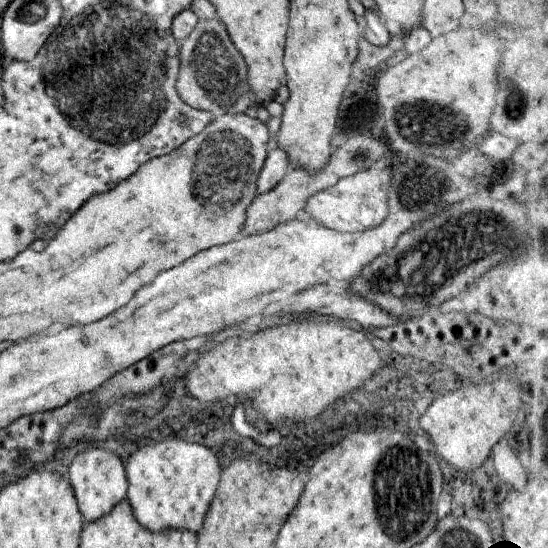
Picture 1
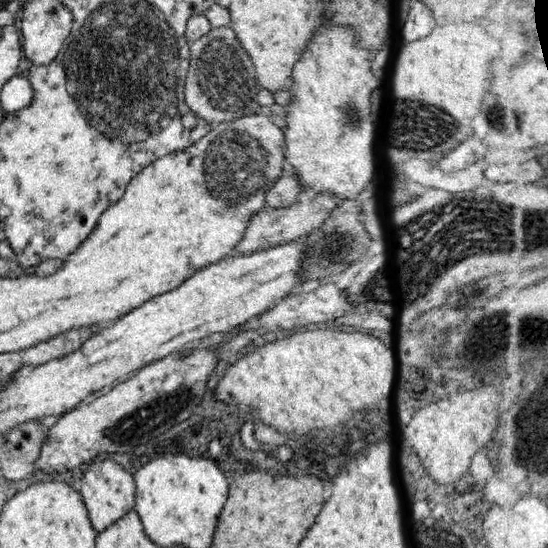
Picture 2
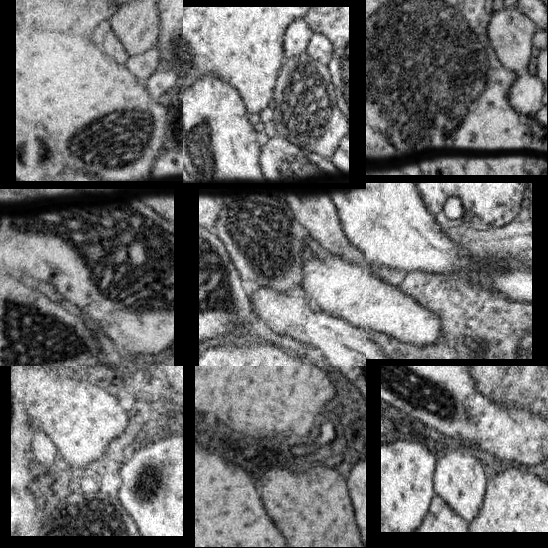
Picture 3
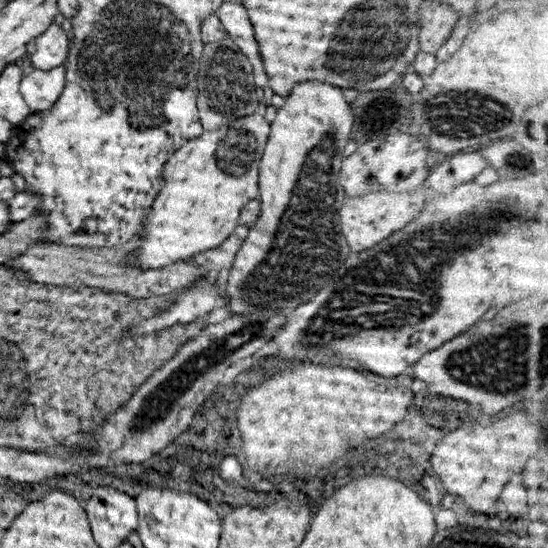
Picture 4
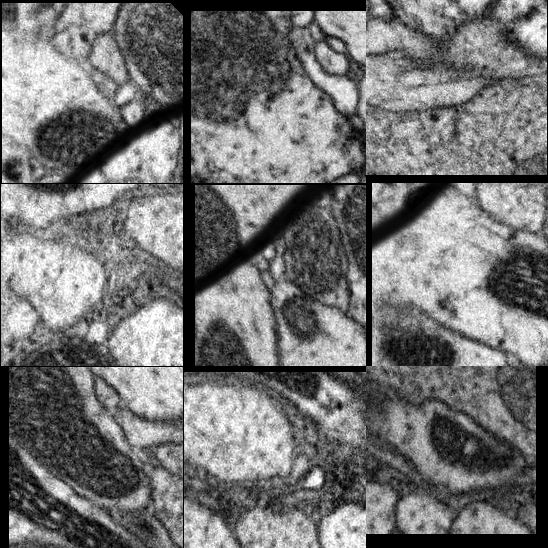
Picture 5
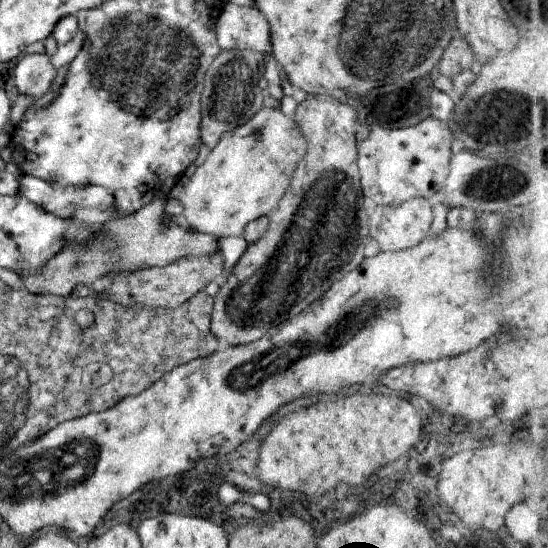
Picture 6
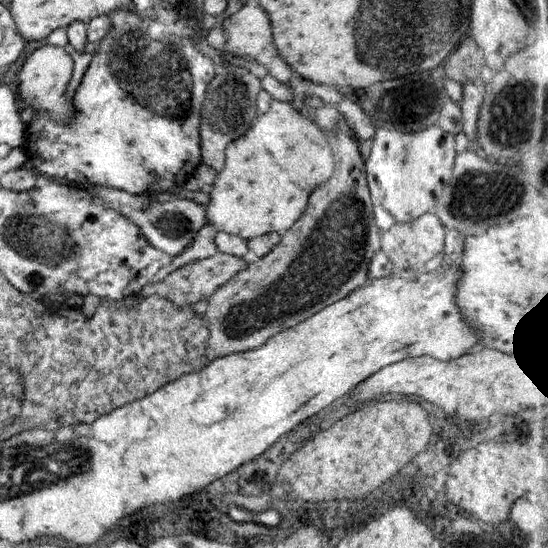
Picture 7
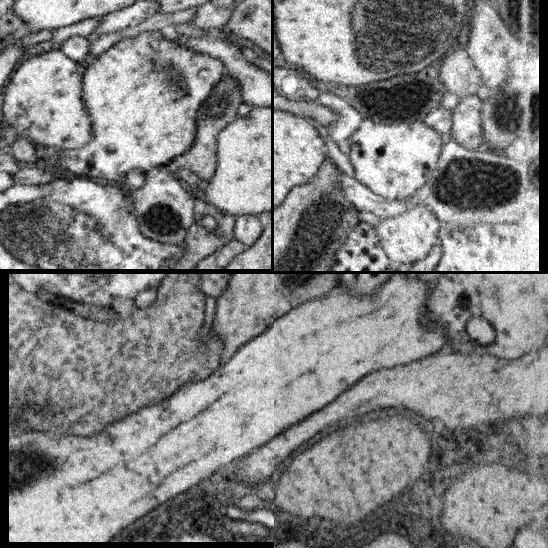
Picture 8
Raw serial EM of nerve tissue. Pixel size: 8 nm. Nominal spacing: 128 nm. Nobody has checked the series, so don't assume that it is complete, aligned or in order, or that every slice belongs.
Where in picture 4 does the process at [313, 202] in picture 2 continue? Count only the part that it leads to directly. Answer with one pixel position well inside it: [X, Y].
[223, 258]

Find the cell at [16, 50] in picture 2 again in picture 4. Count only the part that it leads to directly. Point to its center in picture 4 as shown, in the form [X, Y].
[3, 99]

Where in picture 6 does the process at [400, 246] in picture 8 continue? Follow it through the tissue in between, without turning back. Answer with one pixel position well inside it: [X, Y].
[395, 229]

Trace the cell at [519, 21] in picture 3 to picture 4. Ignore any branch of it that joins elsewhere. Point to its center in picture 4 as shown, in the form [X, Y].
[53, 46]

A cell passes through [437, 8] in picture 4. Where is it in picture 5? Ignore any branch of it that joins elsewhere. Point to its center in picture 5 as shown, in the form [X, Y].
[106, 58]

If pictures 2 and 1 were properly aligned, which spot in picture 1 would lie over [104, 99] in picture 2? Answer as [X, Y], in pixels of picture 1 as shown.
[92, 100]

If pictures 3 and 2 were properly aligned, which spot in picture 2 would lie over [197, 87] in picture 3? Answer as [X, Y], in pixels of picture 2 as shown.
[349, 67]

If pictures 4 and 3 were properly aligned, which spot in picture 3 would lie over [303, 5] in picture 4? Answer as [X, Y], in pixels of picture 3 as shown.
[224, 14]

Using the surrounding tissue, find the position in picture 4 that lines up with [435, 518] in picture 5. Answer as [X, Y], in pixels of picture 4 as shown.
[104, 529]

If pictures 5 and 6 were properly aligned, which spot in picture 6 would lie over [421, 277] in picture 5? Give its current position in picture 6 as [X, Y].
[484, 294]

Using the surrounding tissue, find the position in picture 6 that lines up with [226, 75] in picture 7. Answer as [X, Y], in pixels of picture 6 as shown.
[232, 68]

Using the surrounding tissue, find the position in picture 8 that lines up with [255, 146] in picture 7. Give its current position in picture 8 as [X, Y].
[244, 135]

